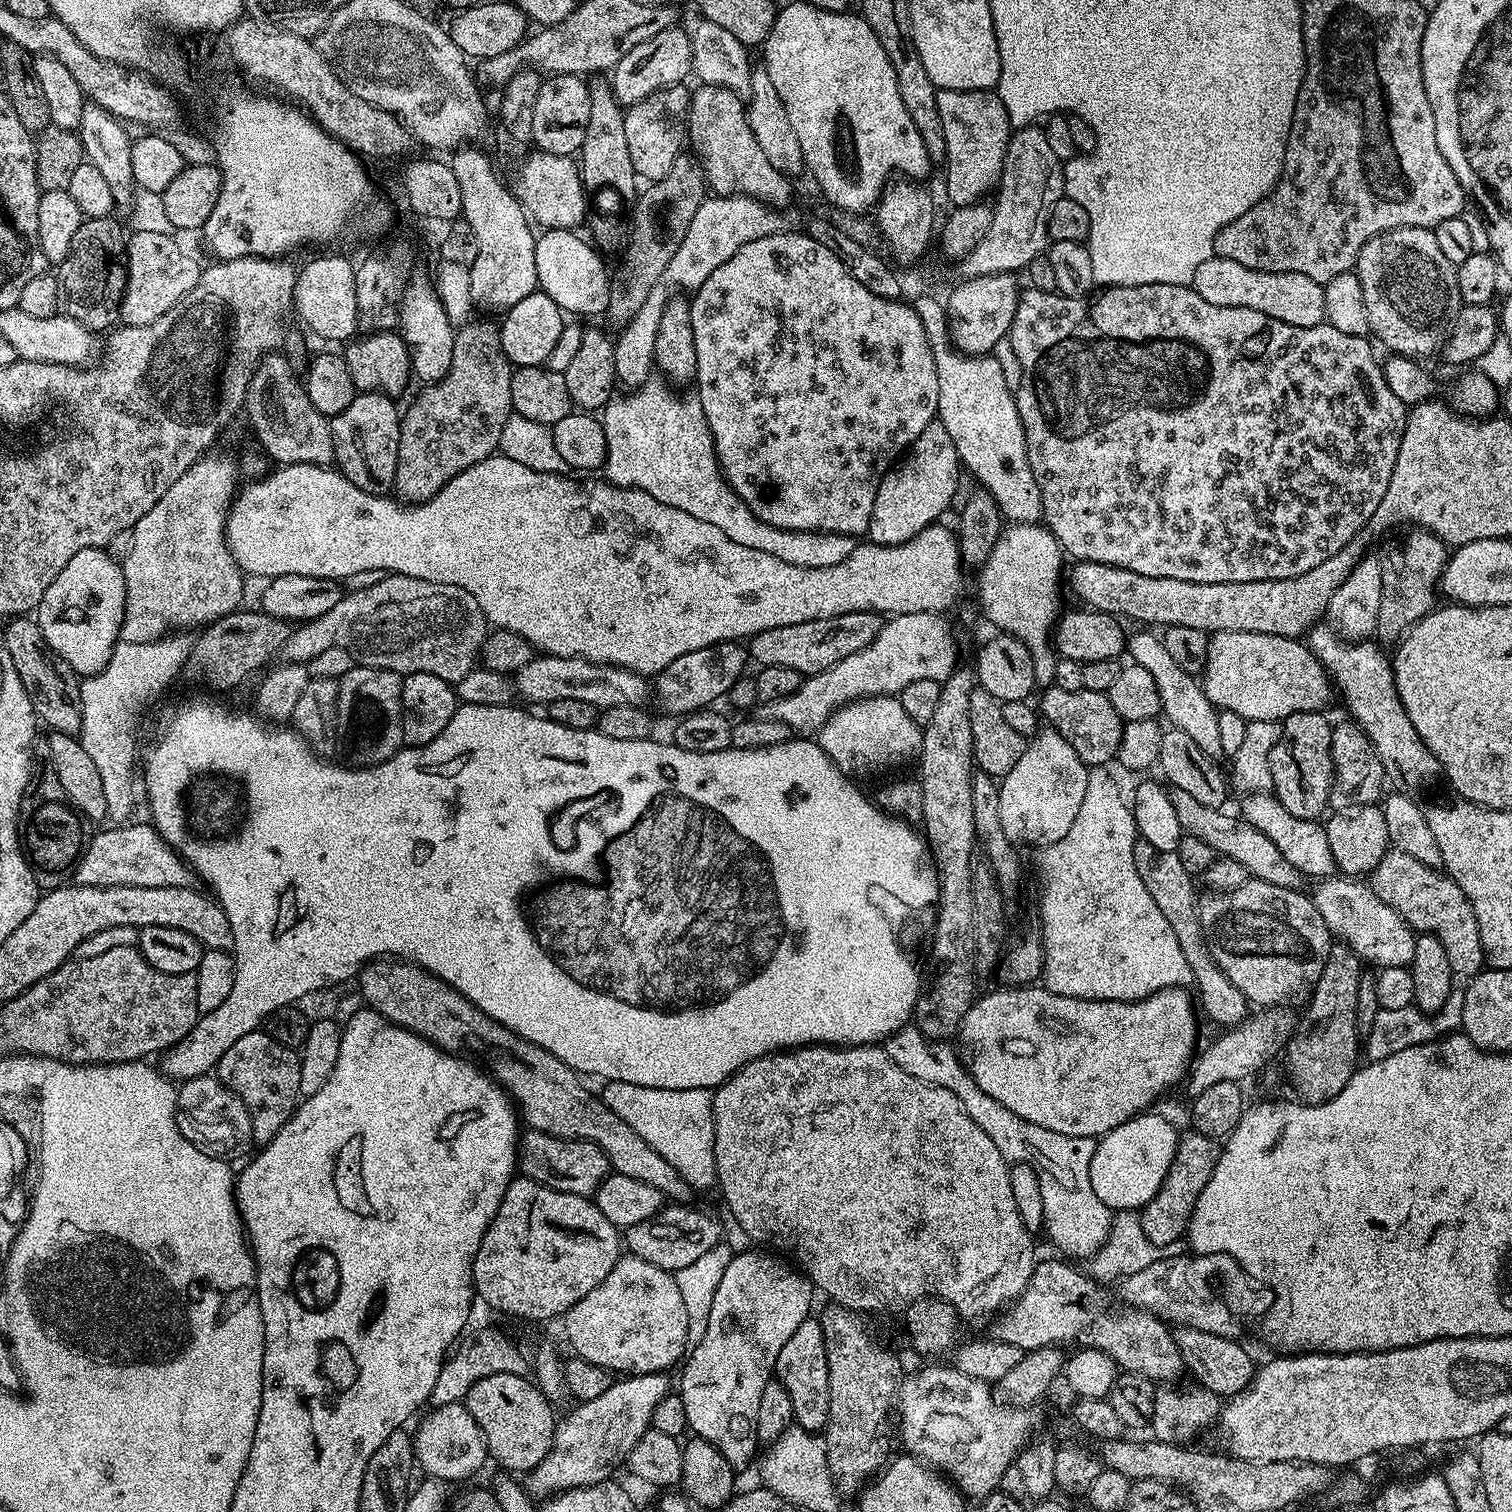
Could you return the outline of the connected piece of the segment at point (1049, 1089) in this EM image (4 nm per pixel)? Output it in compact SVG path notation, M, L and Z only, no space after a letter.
M1004 986L1001 992L988 992L984 997L973 999L972 1009L960 1020L958 1033L958 1055L964 1068L972 1073L973 1080L981 1087L996 1106L1006 1111L1012 1111L1018 1118L1024 1119L1034 1126L1054 1130L1058 1134L1071 1136L1104 1136L1114 1126L1122 1126L1130 1118L1139 1116L1141 1112L1149 1111L1152 1104L1167 1088L1185 1079L1197 1051L1196 1044L1196 1012L1194 1000L1187 996L1183 987L1163 988L1141 1000L1083 1000L1073 996L1054 994L1043 986Z

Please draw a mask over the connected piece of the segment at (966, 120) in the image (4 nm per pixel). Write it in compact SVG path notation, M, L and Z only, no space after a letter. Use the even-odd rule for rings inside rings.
M944 89L937 91L938 118L942 118L942 134L946 140L946 165L948 164L949 205L961 208L981 203L988 191L999 185L1004 169L1004 159L1008 153L1008 141L1012 139L1013 127L995 91Z

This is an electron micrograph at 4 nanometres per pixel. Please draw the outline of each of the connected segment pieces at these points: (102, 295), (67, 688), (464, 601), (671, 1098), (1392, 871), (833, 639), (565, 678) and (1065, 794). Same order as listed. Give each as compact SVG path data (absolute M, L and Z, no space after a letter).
M89 216L81 219L78 231L70 242L70 254L66 254L58 266L58 279L63 315L74 318L97 334L111 329L120 320L120 303L124 288L128 285L128 277L126 231L116 218Z
M25 614L7 621L2 632L6 642L6 650L14 662L14 670L18 670L18 678L22 678L22 686L26 686L26 694L30 694L30 702L34 706L37 717L49 724L52 732L61 732L67 736L76 736L82 726L80 712L81 677L65 662L42 638L42 630L36 625L31 615Z
M388 574L382 582L378 582L378 586L366 586L366 590L341 595L340 601L326 610L326 614L301 623L284 643L282 656L288 662L307 662L317 654L322 654L322 650L346 648L365 668L385 668L401 674L438 674L438 678L455 686L477 667L489 631L490 625L482 614L482 606L478 606L478 602L474 602L473 596L466 594L466 590L458 586Z
M609 1080L603 1085L605 1106L614 1110L634 1134L658 1150L693 1190L713 1187L716 1184L716 1159L714 1158L713 1093L706 1088L694 1090L666 1090L650 1086L634 1086L630 1082Z
M1390 850L1370 873L1370 883L1374 894L1378 894L1378 898L1382 898L1382 902L1395 910L1413 930L1440 939L1457 977L1471 978L1485 967L1478 918L1466 894L1443 871L1418 862L1418 858L1410 858L1410 854Z
M851 612L834 618L818 618L814 622L798 622L798 626L774 626L774 630L762 630L751 637L750 656L765 668L790 666L790 670L798 670L805 677L813 676L815 672L842 662L842 658L850 658L850 654L858 654L858 650L874 642L881 623L877 613Z
M533 655L533 658L522 670L515 673L514 687L519 699L529 700L532 704L547 706L558 702L561 698L574 698L581 702L590 702L598 710L616 706L641 707L650 700L650 684L637 672L619 668L613 664L592 664L575 656Z
M1044 726L1036 735L1027 741L1022 758L1014 765L1014 770L1007 772L999 781L1000 793L998 794L998 807L1002 817L1002 830L1006 830L1006 838L1017 846L1033 844L1036 850L1043 850L1049 844L1066 838L1066 830L1074 826L1074 818L1078 818L1078 810L1082 806L1082 797L1086 794L1086 778L1089 765L1078 758L1074 746L1062 738L1056 729Z

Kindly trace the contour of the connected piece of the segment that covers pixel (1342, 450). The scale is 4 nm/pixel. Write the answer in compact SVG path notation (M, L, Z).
M1143 284L1143 285L1142 285L1142 286L1126 286L1126 287L1125 287L1125 288L1114 288L1114 287L1111 287L1111 286L1108 286L1108 287L1105 287L1105 288L1104 288L1104 289L1103 289L1103 291L1101 291L1101 292L1104 292L1104 293L1102 293L1102 294L1101 294L1101 296L1100 296L1100 297L1098 297L1098 298L1097 298L1097 300L1096 300L1096 301L1094 301L1094 302L1093 302L1093 304L1092 304L1092 336L1072 336L1072 335L1074 335L1074 334L1075 334L1075 332L1076 332L1076 331L1078 331L1078 330L1079 330L1079 328L1080 328L1080 327L1082 327L1082 326L1083 326L1083 324L1084 324L1084 319L1086 319L1086 318L1087 318L1087 316L1088 316L1088 304L1087 304L1087 303L1088 303L1088 302L1089 302L1089 301L1088 301L1088 300L1087 300L1087 299L1084 299L1084 298L1081 298L1081 297L1078 297L1078 296L1062 296L1062 295L1060 295L1060 293L1059 293L1059 292L1057 292L1057 291L1053 291L1053 292L1043 292L1043 291L1042 291L1042 290L1040 290L1040 289L1036 289L1036 288L1034 288L1034 287L1031 287L1031 286L1028 286L1028 287L1025 287L1025 288L1024 288L1024 289L1023 289L1023 291L1021 291L1021 293L1020 293L1020 301L1019 301L1019 302L1018 302L1018 310L1014 310L1014 322L1013 322L1013 323L1012 323L1012 325L1011 325L1011 326L1010 326L1010 330L1009 330L1009 331L1008 331L1008 335L1007 335L1007 339L1008 339L1008 342L1009 342L1009 344L1010 344L1010 346L1012 346L1012 347L1013 347L1013 354L1015 354L1015 356L1016 356L1016 361L1017 361L1017 362L1018 362L1018 363L1020 363L1020 364L1021 364L1021 369L1022 369L1022 378L1021 378L1021 384L1020 384L1020 387L1019 387L1019 388L1017 388L1017 390L1016 390L1016 391L1015 391L1015 392L1014 392L1014 395L1015 395L1015 398L1016 398L1016 405L1017 405L1017 406L1018 406L1018 414L1019 414L1019 415L1020 415L1020 421L1021 421L1021 422L1022 422L1022 426L1023 426L1023 427L1024 427L1024 433L1025 433L1025 434L1026 434L1026 446L1027 446L1027 447L1028 447L1028 457L1029 457L1029 458L1030 458L1030 470L1034 470L1034 478L1035 478L1035 479L1036 479L1036 481L1037 481L1037 482L1038 482L1038 490L1039 490L1039 491L1040 491L1040 497L1041 497L1041 498L1042 498L1042 506L1043 506L1043 507L1044 507L1044 510L1043 510L1043 513L1042 513L1042 520L1043 520L1043 523L1044 523L1044 524L1045 524L1045 525L1046 525L1046 527L1047 527L1047 529L1048 529L1048 531L1049 531L1049 532L1052 532L1052 533L1053 533L1053 534L1054 534L1054 538L1055 538L1055 539L1056 539L1056 540L1057 540L1057 542L1059 542L1059 543L1060 543L1060 546L1061 546L1061 549L1063 549L1063 551L1064 551L1064 552L1065 552L1065 553L1067 553L1067 555L1068 555L1068 556L1069 556L1069 557L1071 557L1071 559L1072 559L1072 560L1073 560L1073 561L1076 561L1076 562L1079 562L1079 561L1082 561L1082 560L1085 560L1085 561L1086 561L1086 562L1098 562L1098 563L1099 563L1099 564L1109 564L1109 565L1110 565L1110 566L1118 566L1118 567L1119 567L1119 568L1121 568L1121 569L1122 569L1122 570L1134 570L1134 574L1150 574L1150 578L1182 578L1182 582L1194 582L1194 583L1195 583L1195 584L1213 584L1213 583L1214 583L1214 582L1262 582L1262 581L1263 581L1263 580L1281 580L1281 579L1282 579L1282 578L1294 578L1294 577L1295 577L1295 576L1297 576L1297 575L1298 575L1298 574L1306 574L1306 570L1314 570L1314 566L1319 566L1319 564L1320 564L1320 563L1322 563L1322 562L1326 562L1326 558L1334 558L1334 554L1338 554L1338 550L1342 550L1342 546L1346 546L1346 545L1347 545L1347 544L1349 544L1349 542L1350 542L1350 541L1351 541L1351 540L1352 540L1352 539L1354 539L1354 538L1355 538L1355 536L1359 536L1359 535L1361 535L1361 533L1363 533L1363 532L1364 532L1364 531L1365 531L1365 530L1364 530L1364 529L1363 529L1363 528L1365 528L1365 529L1367 529L1367 528L1368 528L1368 527L1369 527L1369 524L1370 524L1370 521L1371 521L1371 518L1372 518L1372 515L1373 515L1373 514L1374 514L1374 510L1378 510L1378 502L1382 502L1382 494L1386 494L1386 486L1390 486L1390 474L1394 474L1394 462L1395 462L1395 461L1396 461L1396 459L1397 459L1397 458L1398 458L1398 446L1402 446L1402 434L1403 434L1403 433L1404 433L1404 427L1405 427L1405 426L1406 426L1406 418L1407 418L1407 417L1408 417L1408 408L1407 408L1407 407L1406 407L1406 405L1405 405L1405 403L1404 403L1404 401L1403 401L1403 400L1400 400L1400 399L1399 399L1399 398L1398 398L1398 394L1394 394L1394 390L1390 390L1390 386L1389 386L1389 385L1388 385L1388 383L1387 383L1387 382L1386 382L1386 378L1385 378L1385 377L1384 377L1384 369L1383 369L1383 367L1382 367L1382 364L1381 364L1381 361L1380 361L1380 360L1379 360L1379 359L1378 359L1378 360L1377 360L1377 361L1376 361L1376 352L1375 352L1375 350L1374 350L1374 349L1372 349L1372 344L1373 344L1373 341L1372 341L1372 340L1371 340L1371 339L1368 339L1368 338L1365 338L1365 337L1362 337L1362 336L1355 336L1355 335L1354 335L1354 334L1342 334L1342 330L1334 330L1334 326L1330 326L1330 325L1329 325L1329 324L1327 324L1327 323L1326 323L1326 322L1325 322L1325 323L1323 323L1323 324L1319 324L1319 325L1318 325L1318 326L1290 326L1290 322L1278 322L1278 318L1270 318L1270 314L1262 314L1262 313L1261 313L1261 312L1259 312L1259 311L1258 311L1258 310L1246 310L1246 309L1245 309L1245 308L1243 308L1243 307L1242 307L1242 306L1214 306L1214 302L1206 302L1206 298L1202 298L1202 294L1198 294L1198 293L1197 293L1197 292L1196 292L1196 291L1195 291L1195 290L1193 290L1193 288L1191 288L1191 287L1190 287L1190 286L1189 286L1189 285L1187 285L1187 284Z

